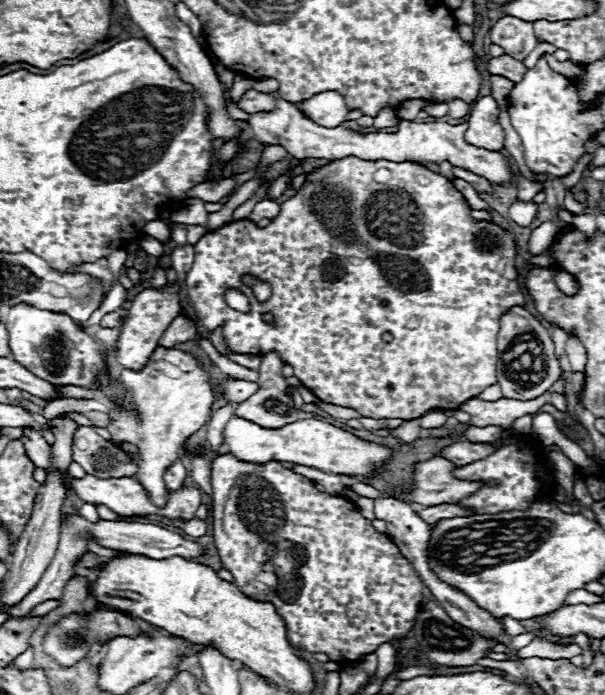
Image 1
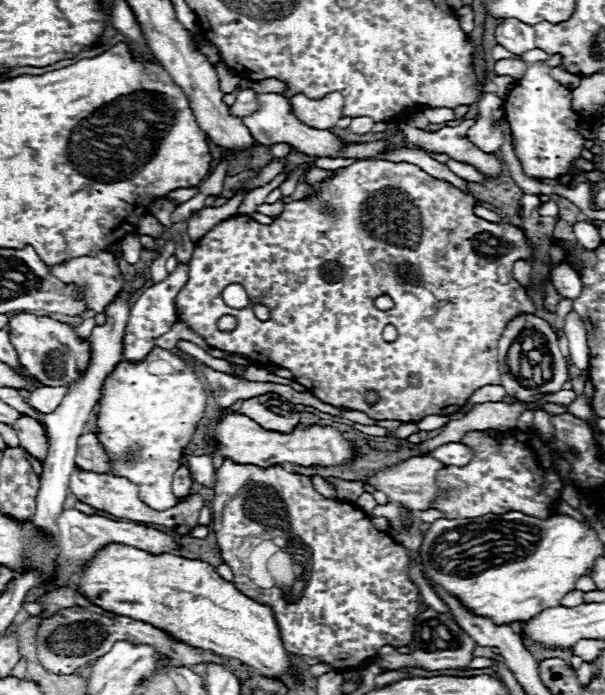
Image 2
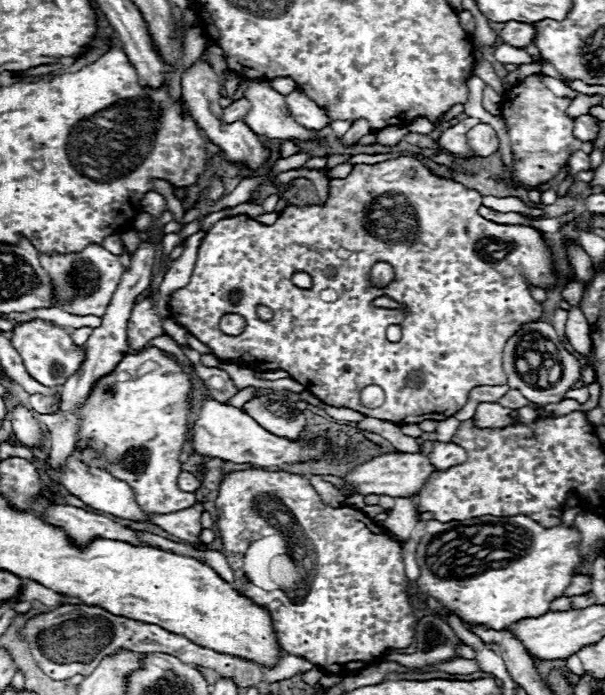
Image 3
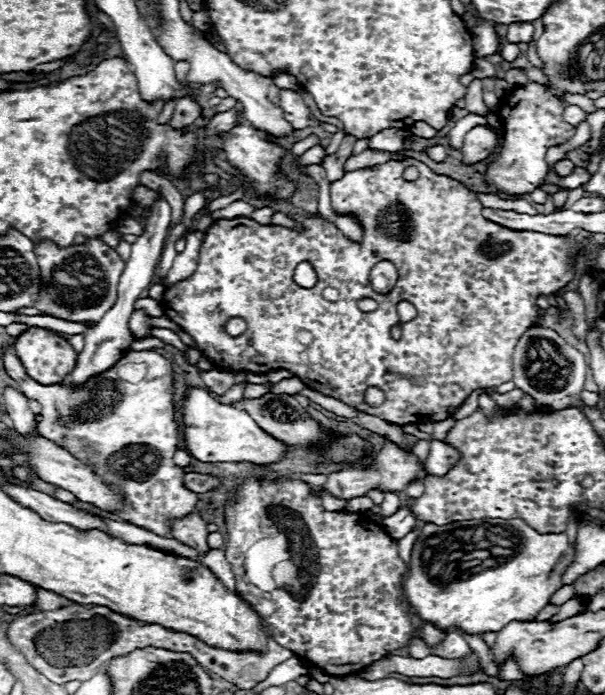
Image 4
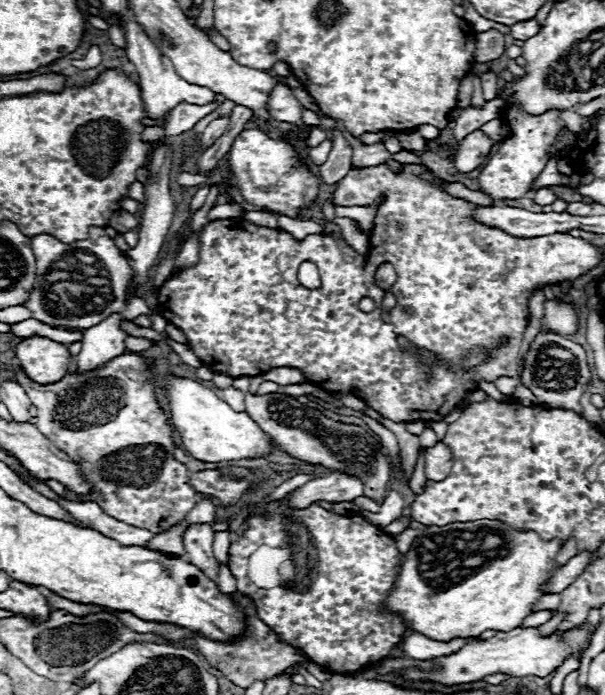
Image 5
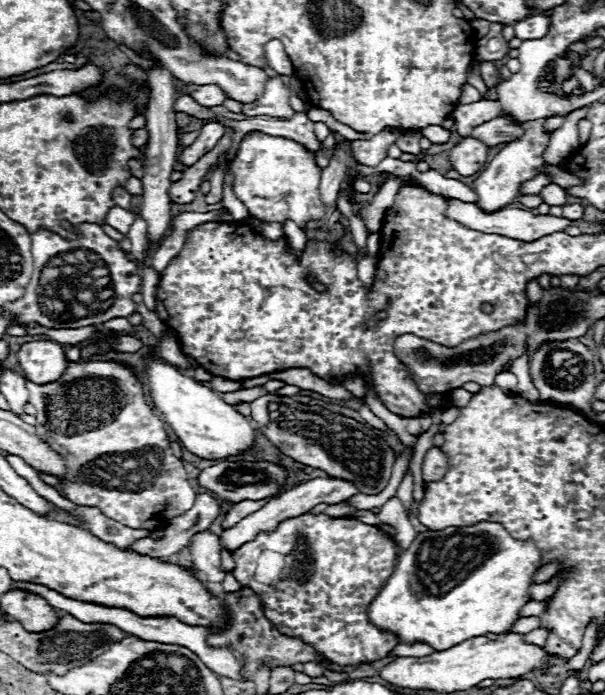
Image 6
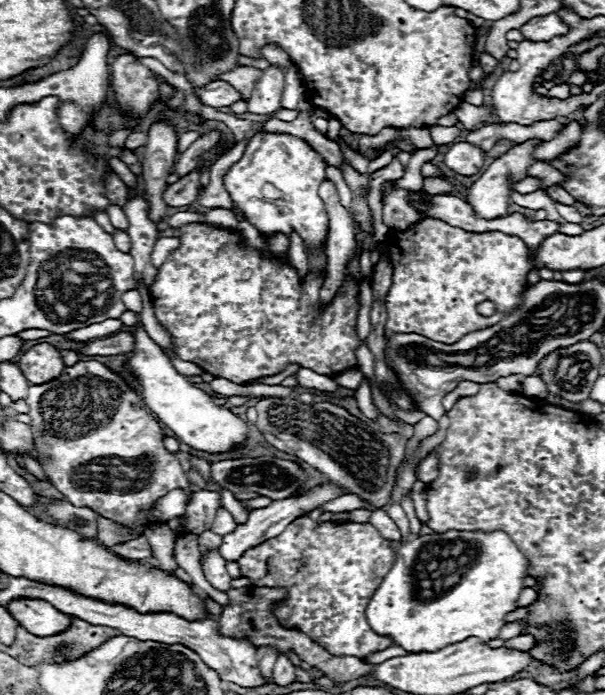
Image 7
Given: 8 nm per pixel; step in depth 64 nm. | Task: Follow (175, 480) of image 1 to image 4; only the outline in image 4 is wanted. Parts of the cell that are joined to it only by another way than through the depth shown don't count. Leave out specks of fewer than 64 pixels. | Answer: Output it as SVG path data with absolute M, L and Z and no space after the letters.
M190 472L184 476L184 484L188 490L196 492L196 494L202 494L202 492L210 492L210 490L216 490L222 480L216 478L216 476L210 476L210 474L196 474L196 472Z

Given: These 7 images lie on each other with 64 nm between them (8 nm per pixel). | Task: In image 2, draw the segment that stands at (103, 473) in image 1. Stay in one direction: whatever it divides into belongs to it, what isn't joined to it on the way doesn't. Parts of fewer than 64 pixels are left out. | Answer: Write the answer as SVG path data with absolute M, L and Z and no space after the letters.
M82 434L78 438L78 452L76 452L76 464L84 466L84 470L96 470L96 472L110 472L108 456L104 454L104 448L100 446L98 438L90 434Z

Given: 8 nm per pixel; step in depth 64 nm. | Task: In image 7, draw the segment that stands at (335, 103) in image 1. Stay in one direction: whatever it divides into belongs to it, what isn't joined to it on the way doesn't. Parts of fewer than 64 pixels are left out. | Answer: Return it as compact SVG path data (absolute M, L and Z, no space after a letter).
M268 66L262 70L252 96L248 100L248 112L252 114L272 114L280 106L280 94L284 88L284 70L280 66Z

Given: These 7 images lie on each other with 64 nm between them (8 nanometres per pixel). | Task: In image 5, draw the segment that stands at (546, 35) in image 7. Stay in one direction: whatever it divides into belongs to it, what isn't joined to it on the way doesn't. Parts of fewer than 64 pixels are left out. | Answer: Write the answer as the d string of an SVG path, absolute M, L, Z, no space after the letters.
M532 18L528 22L516 22L510 26L510 36L514 40L528 40L540 32L540 24Z

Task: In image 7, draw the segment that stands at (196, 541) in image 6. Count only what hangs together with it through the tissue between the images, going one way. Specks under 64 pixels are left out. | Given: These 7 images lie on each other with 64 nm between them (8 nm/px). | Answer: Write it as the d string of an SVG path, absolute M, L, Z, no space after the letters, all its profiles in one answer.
M214 550L214 552L208 554L208 558L206 558L206 562L204 562L202 568L204 568L206 580L208 580L216 590L228 592L228 590L232 588L232 586L230 586L232 578L230 578L230 574L226 572L226 562L218 556L218 550Z

